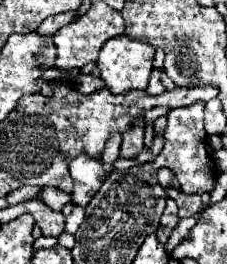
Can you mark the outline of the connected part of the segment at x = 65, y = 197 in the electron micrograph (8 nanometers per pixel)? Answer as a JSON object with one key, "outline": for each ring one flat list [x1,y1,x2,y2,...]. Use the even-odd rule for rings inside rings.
{"outline":[[43,187,39,199,51,207,54,211,61,211,69,201,71,201,71,195,65,193,65,191,59,191,55,187]]}

